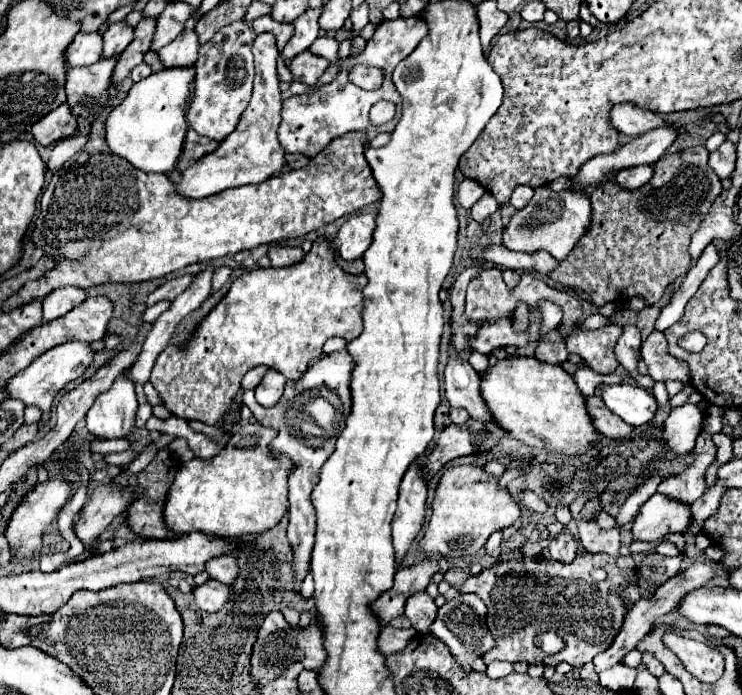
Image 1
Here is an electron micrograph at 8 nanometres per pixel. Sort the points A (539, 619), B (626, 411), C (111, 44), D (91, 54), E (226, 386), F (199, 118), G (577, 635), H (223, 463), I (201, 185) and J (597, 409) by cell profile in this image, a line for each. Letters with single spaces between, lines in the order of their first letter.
A G
B
C
D
E
F
H
I
J

